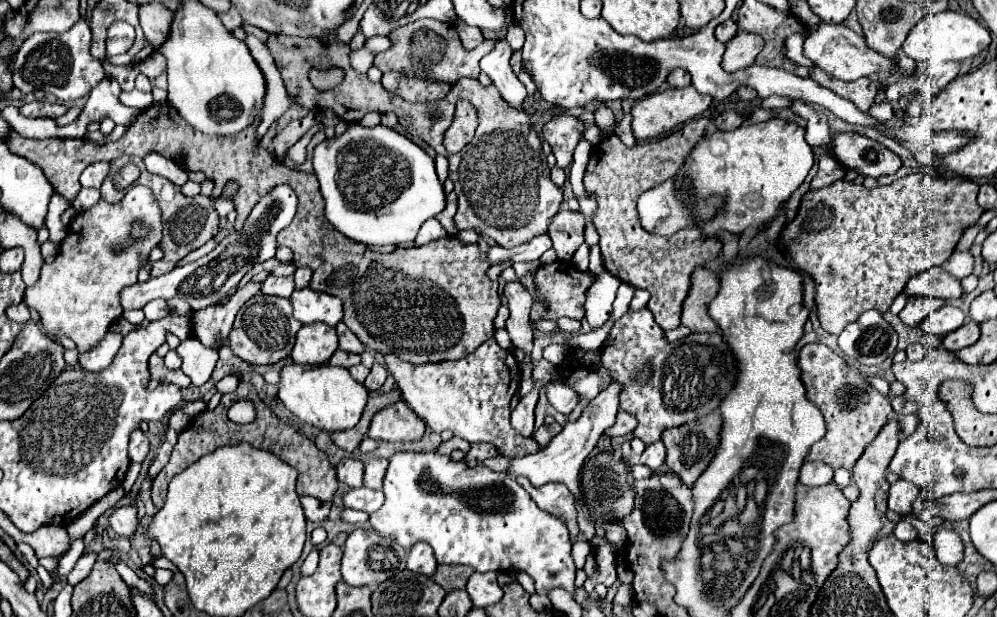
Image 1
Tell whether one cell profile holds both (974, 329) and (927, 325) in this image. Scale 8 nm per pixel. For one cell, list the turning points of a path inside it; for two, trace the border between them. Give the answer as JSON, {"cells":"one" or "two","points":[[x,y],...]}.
{"cells":"two","points":[[942,337],[946,336],[946,334],[949,334],[950,332],[955,332],[956,330],[958,330],[960,326],[963,326],[965,324],[966,318]]}

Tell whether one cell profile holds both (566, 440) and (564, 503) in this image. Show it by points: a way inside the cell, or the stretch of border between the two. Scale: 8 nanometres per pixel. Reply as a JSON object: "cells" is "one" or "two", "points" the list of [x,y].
{"cells":"two","points":[[516,479],[518,476],[525,476],[525,479],[530,480],[537,487],[552,482],[564,483],[573,491],[578,502]]}

